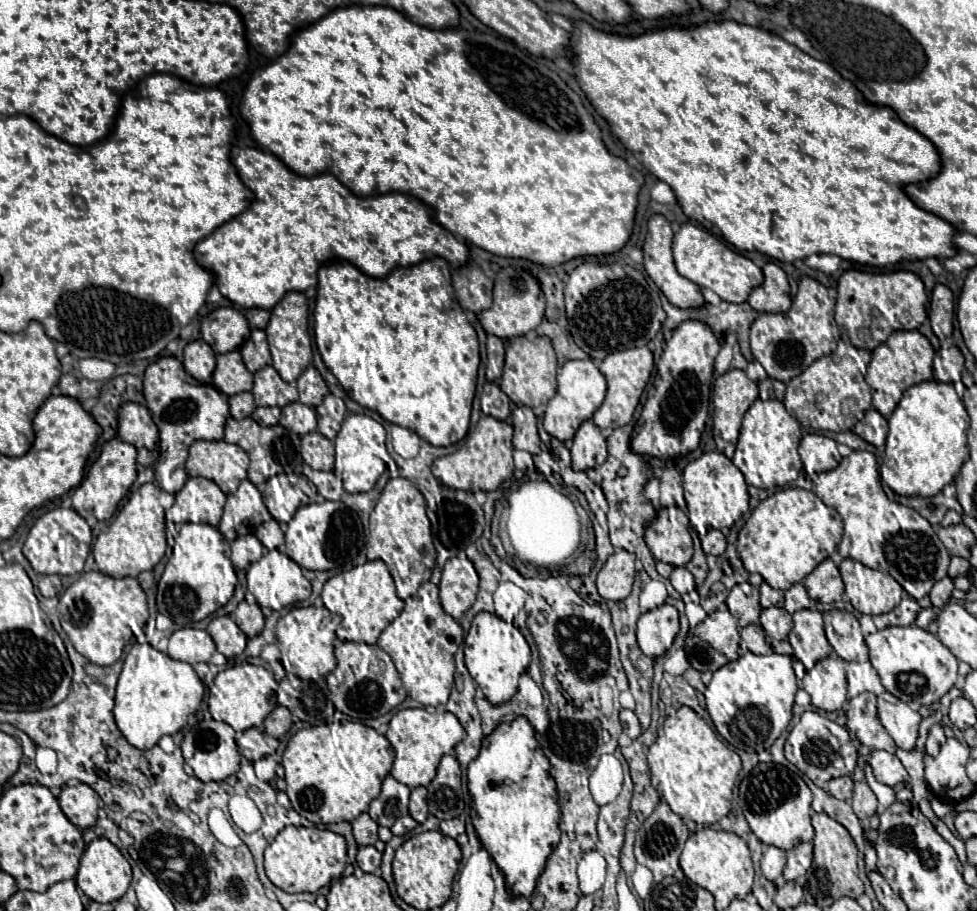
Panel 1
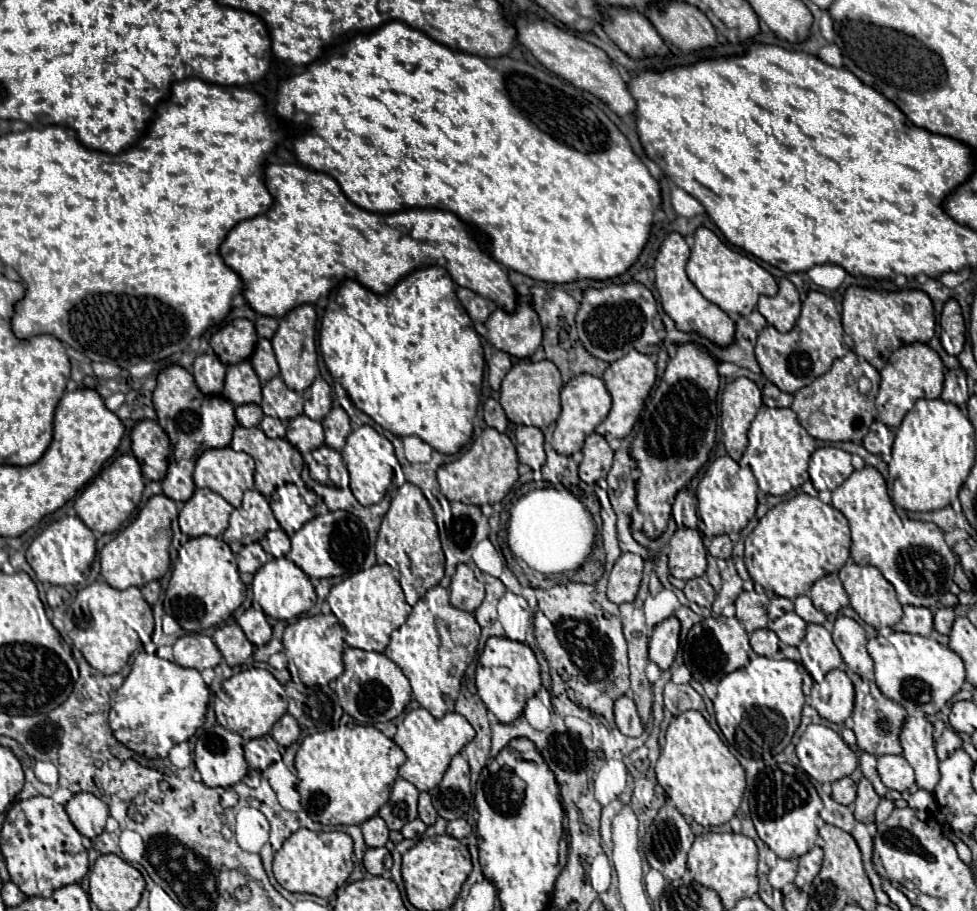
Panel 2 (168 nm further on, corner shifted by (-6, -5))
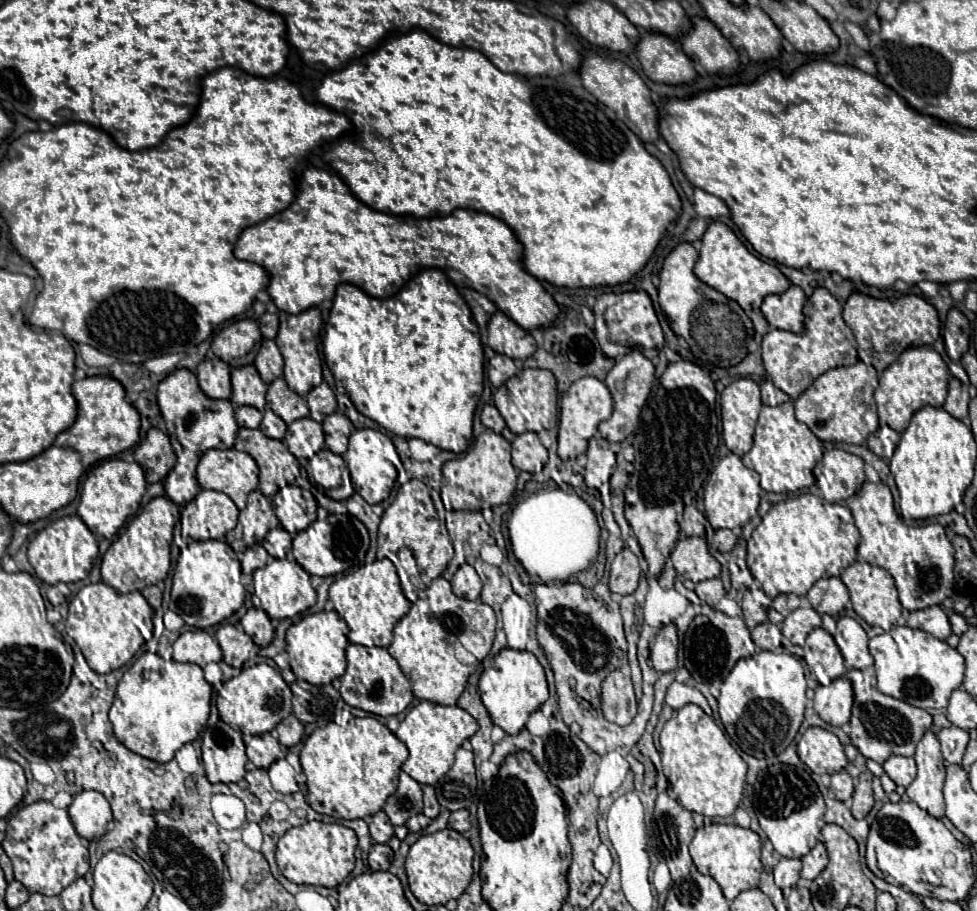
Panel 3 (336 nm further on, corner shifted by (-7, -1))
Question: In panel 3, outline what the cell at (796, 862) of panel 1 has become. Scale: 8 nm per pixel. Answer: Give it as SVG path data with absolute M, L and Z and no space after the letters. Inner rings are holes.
M816 843L816 847L802 857L802 875L804 879L816 879L820 875L820 871L826 867L828 857L826 857L826 847L822 843Z

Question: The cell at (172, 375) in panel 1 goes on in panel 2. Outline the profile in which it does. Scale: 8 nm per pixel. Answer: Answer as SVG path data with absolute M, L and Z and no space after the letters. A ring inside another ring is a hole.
M179 365L161 369L157 375L157 389L153 391L153 403L159 417L157 421L167 431L177 461L177 465L169 465L163 479L163 493L173 501L185 503L195 491L193 467L197 457L207 449L219 449L231 443L231 435L237 425L233 405L221 395L203 395L195 385L193 375Z

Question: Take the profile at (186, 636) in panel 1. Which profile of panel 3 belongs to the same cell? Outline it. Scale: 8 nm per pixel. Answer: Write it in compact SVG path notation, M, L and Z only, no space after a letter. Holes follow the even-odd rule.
M202 629L182 633L174 641L172 647L174 647L174 659L176 661L196 663L200 667L204 667L212 661L218 663L222 659L222 649L220 649L218 641Z

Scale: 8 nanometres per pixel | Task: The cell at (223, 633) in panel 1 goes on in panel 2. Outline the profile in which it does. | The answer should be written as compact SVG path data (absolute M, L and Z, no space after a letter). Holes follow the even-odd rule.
M223 625L215 631L213 641L229 667L243 665L253 655L253 643L247 641L239 625Z

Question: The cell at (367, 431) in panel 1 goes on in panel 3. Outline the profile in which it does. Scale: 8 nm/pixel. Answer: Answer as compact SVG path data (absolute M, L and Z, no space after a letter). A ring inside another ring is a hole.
M356 429L349 437L348 451L342 455L348 469L350 469L350 475L352 475L352 485L354 485L354 491L362 495L362 499L366 503L380 503L384 501L388 495L390 495L390 489L396 481L400 484L404 484L409 481L409 476L400 460L400 457L396 451L390 437L380 433L380 431L374 431L374 429Z

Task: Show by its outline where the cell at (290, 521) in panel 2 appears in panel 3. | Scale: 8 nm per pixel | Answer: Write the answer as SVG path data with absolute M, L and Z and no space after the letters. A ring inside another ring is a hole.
M296 485L282 487L272 497L272 505L274 505L274 513L276 513L278 521L290 535L304 531L316 519L314 513L317 511L318 504L315 498L310 492L296 487Z

